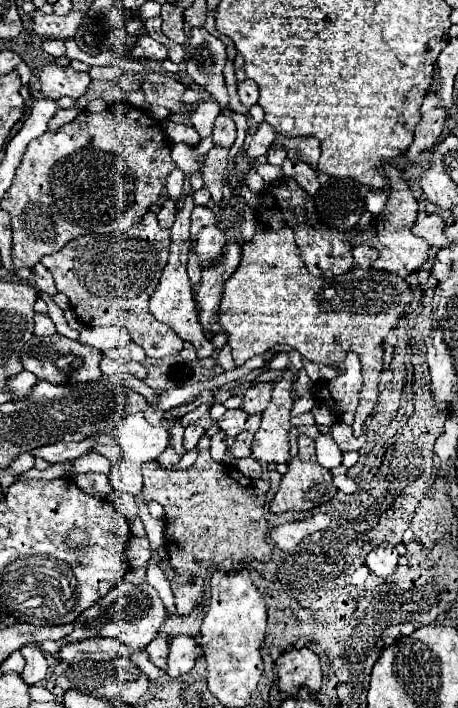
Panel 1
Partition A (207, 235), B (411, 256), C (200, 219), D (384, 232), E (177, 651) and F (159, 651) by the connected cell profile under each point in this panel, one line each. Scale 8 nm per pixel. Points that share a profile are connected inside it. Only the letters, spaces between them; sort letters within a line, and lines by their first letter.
A
B D
C
E
F

